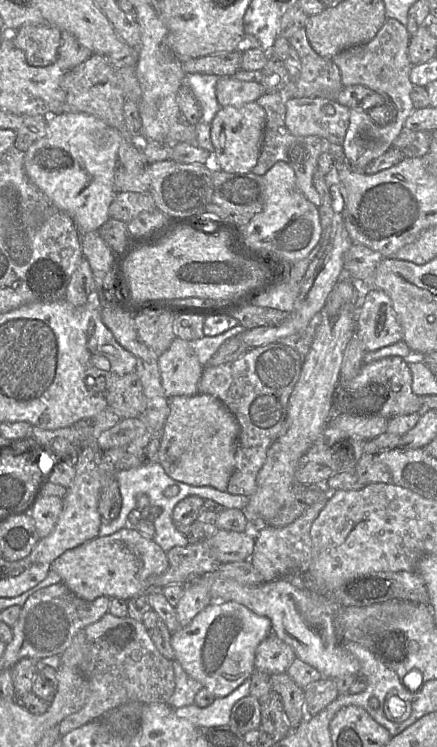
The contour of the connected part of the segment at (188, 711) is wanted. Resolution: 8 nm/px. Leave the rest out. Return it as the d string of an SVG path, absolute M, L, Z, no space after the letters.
M246 680L229 695L216 698L211 705L205 708L200 708L192 704L190 706L176 708L175 714L180 718L187 719L200 729L229 725L233 705L239 699L248 696L249 689L250 682Z

